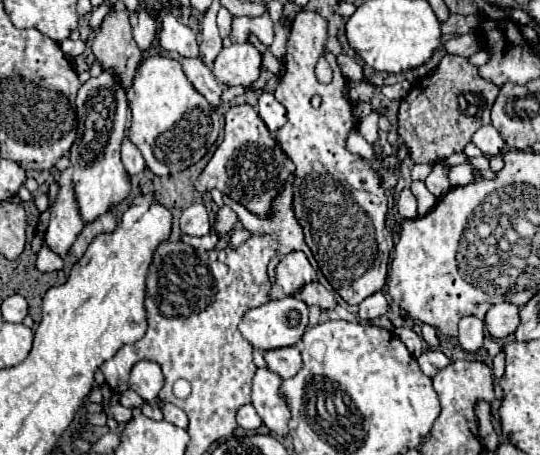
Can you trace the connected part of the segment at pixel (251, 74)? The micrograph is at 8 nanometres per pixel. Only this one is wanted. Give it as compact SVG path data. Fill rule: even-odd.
M249 42L233 44L221 50L211 70L221 86L251 86L261 74L261 54Z

